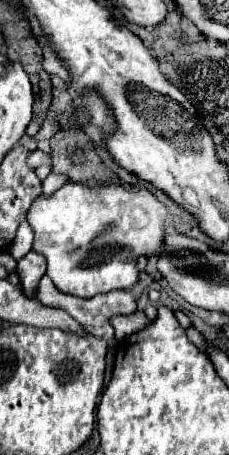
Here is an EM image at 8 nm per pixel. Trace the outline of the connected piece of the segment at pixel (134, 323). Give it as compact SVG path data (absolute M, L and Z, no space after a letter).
M133 312L133 314L127 314L127 316L113 316L111 318L111 326L115 328L115 336L117 340L123 340L125 336L145 328L149 324L149 320L145 318L143 312Z

